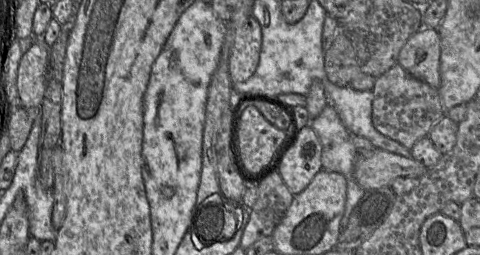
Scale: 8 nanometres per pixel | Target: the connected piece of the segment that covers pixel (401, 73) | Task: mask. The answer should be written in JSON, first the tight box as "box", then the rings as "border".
{"box":[372,63,446,150],"border":[[[398,63],[376,79],[372,91],[374,127],[409,150],[419,139],[428,136],[432,126],[446,115],[438,89],[413,77]]]}

